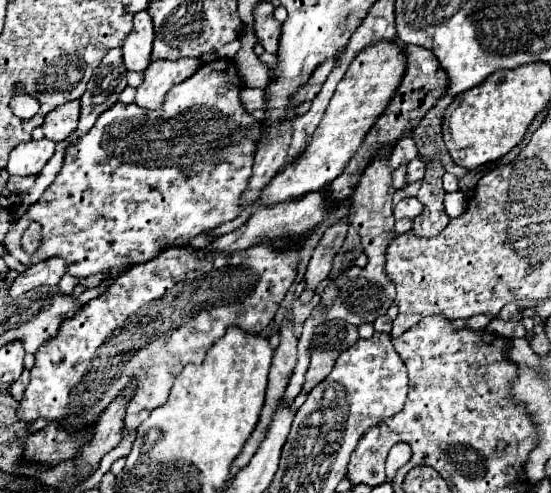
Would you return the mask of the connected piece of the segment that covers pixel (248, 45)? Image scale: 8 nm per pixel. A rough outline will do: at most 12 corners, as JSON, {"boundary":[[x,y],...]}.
{"boundary":[[245,27],[235,56],[246,87],[269,86],[271,68],[259,64],[253,27]]}

